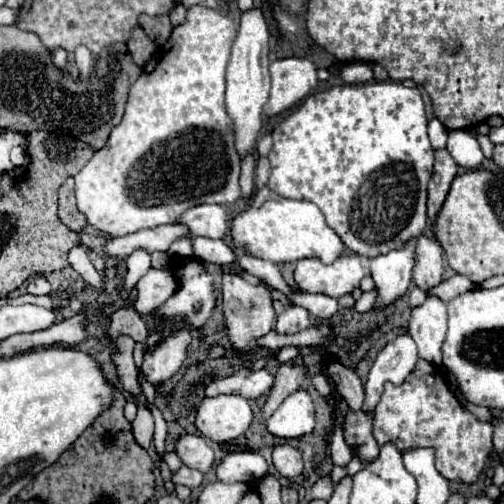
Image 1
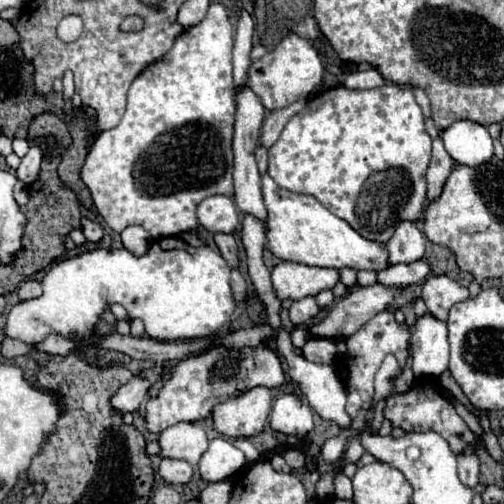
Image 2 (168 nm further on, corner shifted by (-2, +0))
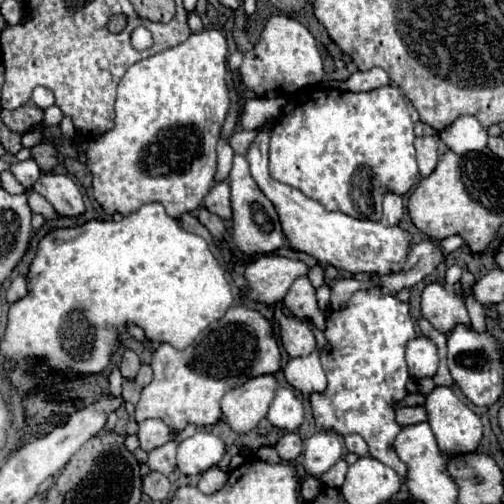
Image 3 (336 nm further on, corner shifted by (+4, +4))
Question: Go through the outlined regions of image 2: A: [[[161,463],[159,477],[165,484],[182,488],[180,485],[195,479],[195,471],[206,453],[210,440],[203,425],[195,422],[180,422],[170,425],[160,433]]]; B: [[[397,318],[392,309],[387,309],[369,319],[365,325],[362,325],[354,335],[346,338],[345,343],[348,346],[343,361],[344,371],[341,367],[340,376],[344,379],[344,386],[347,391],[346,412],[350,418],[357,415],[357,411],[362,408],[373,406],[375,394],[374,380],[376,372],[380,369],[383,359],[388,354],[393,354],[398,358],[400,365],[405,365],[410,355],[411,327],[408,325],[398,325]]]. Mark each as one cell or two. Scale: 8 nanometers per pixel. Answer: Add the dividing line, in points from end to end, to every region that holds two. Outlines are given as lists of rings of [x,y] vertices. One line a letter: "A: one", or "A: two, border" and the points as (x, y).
A: two, border (162, 458), (180, 458), (186, 460), (195, 469)
B: one

